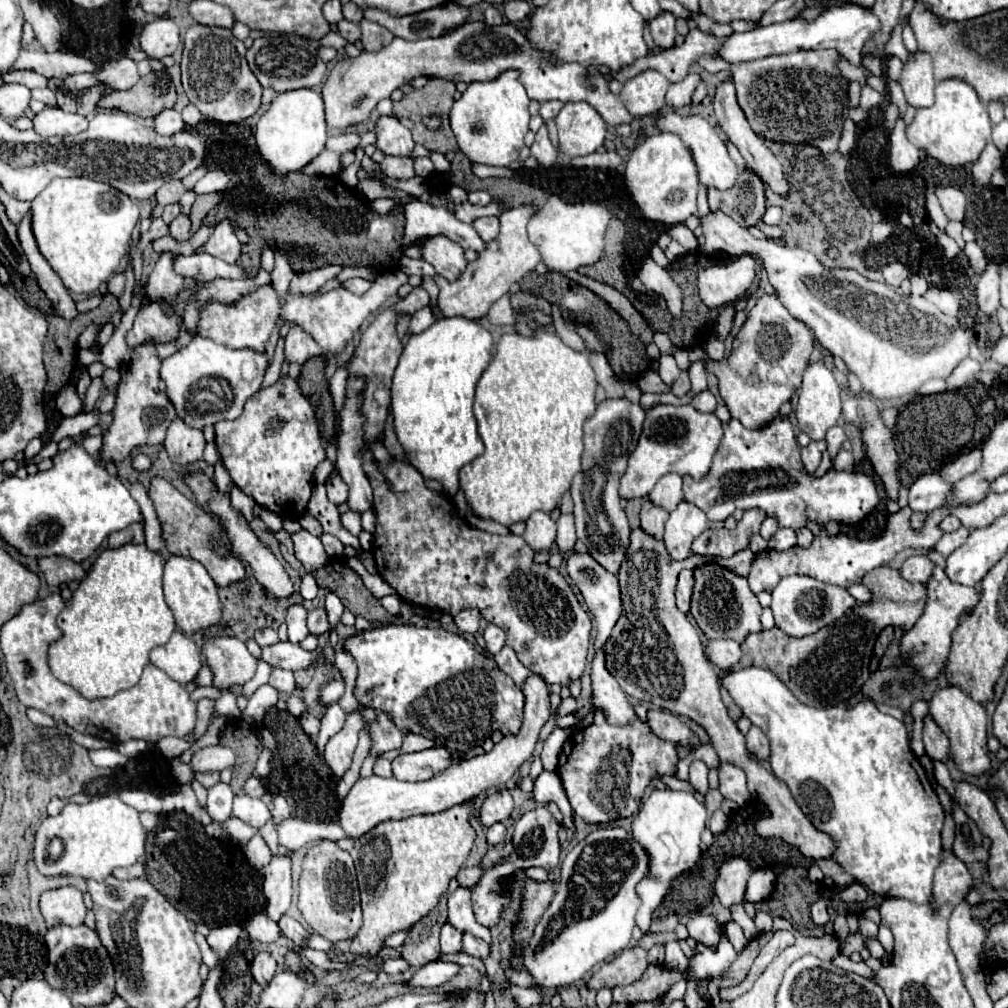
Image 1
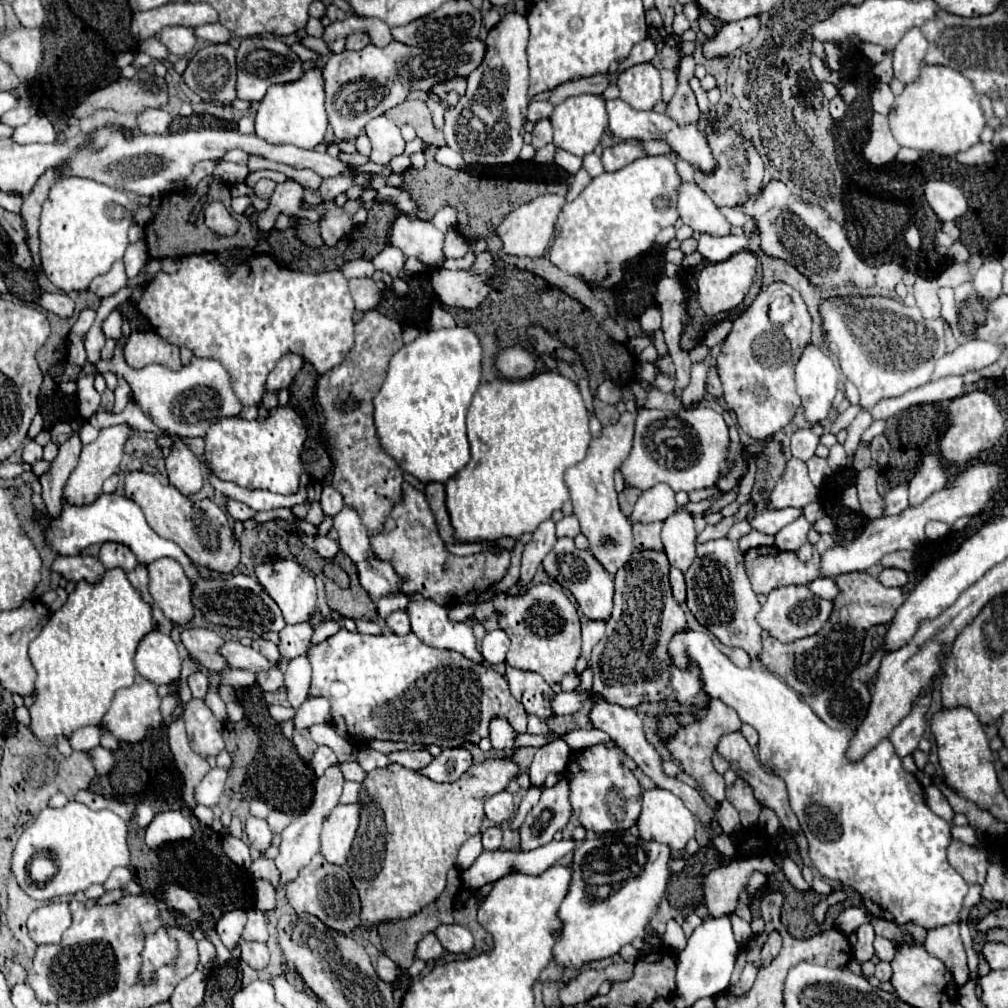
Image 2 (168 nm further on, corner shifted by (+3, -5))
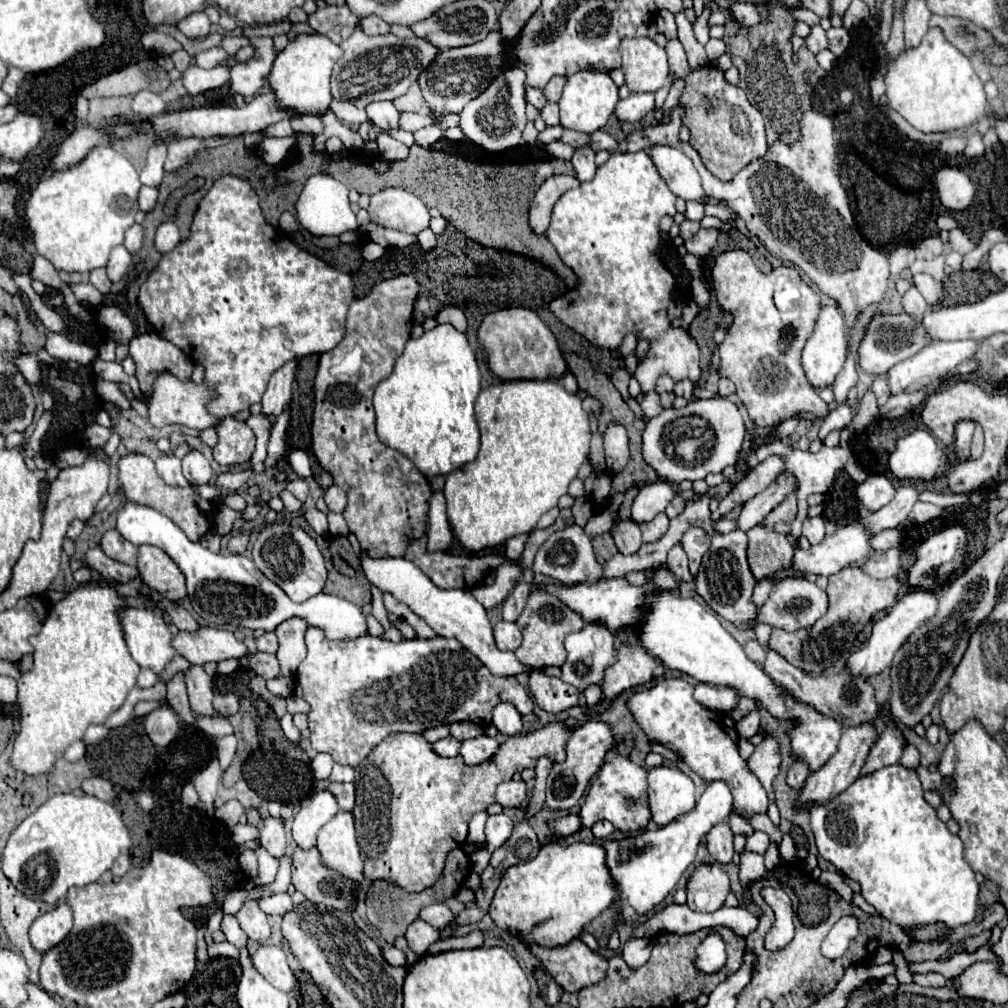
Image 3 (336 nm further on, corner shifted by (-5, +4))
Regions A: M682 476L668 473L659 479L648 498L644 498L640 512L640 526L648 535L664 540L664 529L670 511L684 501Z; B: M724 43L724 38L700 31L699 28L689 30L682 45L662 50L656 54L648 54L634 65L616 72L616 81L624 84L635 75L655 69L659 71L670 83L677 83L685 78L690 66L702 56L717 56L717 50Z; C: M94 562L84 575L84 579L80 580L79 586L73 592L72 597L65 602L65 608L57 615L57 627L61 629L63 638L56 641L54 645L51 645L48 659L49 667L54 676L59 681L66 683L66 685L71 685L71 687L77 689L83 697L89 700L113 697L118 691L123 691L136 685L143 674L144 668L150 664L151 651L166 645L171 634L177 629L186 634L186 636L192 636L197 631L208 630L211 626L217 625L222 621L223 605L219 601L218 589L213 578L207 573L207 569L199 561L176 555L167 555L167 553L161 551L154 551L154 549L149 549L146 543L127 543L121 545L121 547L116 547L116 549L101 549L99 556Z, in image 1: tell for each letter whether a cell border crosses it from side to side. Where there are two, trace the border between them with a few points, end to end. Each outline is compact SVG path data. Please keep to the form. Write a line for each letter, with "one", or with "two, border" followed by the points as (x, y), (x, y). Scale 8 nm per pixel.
A: two, border (648, 499), (659, 506), (669, 512)
B: one
C: two, border (168, 555), (164, 562), (161, 586), (164, 600), (174, 617), (177, 628)

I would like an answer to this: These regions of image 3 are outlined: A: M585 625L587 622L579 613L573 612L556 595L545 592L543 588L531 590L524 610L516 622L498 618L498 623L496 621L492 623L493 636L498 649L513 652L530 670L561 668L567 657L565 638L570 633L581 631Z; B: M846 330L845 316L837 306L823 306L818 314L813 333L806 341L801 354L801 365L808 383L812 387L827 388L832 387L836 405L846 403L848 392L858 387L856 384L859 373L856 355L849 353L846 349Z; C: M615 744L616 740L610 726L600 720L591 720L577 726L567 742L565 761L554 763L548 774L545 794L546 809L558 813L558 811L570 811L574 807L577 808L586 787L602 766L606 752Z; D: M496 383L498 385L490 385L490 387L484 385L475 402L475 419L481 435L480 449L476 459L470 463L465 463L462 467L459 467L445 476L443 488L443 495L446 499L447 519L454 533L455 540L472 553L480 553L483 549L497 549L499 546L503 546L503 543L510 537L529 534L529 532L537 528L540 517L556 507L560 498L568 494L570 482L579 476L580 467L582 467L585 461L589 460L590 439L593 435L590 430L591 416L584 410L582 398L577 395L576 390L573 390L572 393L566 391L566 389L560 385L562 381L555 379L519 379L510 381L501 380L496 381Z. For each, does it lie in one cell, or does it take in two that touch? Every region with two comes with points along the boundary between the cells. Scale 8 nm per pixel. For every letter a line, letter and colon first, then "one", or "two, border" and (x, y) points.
A: two, border (516, 622), (515, 624), (519, 628), (522, 639), (521, 643), (512, 651)
B: two, border (849, 353), (840, 370), (831, 386)
C: one
D: one

